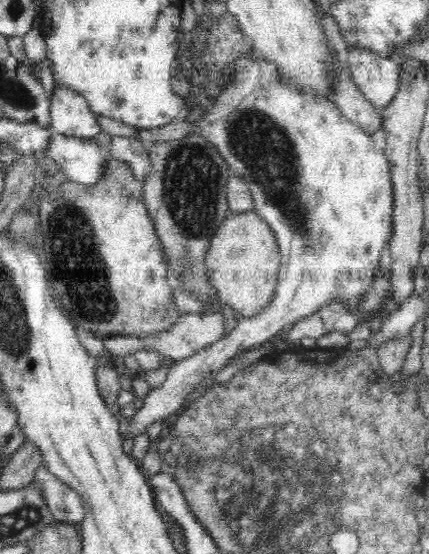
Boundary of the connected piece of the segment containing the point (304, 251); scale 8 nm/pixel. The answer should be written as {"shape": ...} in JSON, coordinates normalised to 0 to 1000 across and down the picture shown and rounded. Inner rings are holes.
{"shape":[[[590,88],[587,96],[569,96],[555,99],[548,110],[527,114],[520,128],[515,130],[522,148],[515,159],[515,168],[501,179],[487,179],[485,191],[480,193],[478,208],[471,208],[466,215],[452,224],[438,227],[431,220],[392,224],[373,231],[319,231],[326,253],[336,255],[345,262],[352,262],[359,255],[387,255],[387,253],[424,253],[429,245],[469,245],[478,249],[490,260],[503,265],[510,280],[522,287],[522,292],[536,301],[538,318],[557,318],[569,323],[569,329],[578,334],[585,347],[587,365],[585,370],[592,375],[594,386],[611,394],[636,417],[639,428],[646,431],[646,440],[653,453],[653,489],[650,505],[646,516],[639,520],[639,538],[629,542],[629,549],[615,554],[606,567],[587,570],[583,574],[566,572],[552,581],[548,594],[517,608],[508,617],[499,617],[492,625],[476,628],[462,639],[410,650],[406,661],[396,664],[387,686],[366,700],[352,702],[350,708],[331,720],[315,740],[315,745],[305,751],[305,758],[298,764],[294,776],[282,783],[282,794],[289,796],[294,787],[317,791],[326,783],[336,783],[359,762],[382,762],[382,758],[408,744],[420,744],[427,738],[427,731],[441,722],[445,704],[462,695],[480,677],[490,671],[517,666],[520,659],[552,648],[569,635],[604,626],[622,616],[634,616],[648,608],[648,597],[653,597],[667,585],[685,583],[711,570],[732,567],[746,554],[765,549],[776,542],[816,542],[821,547],[832,549],[841,538],[851,532],[853,525],[860,523],[862,516],[874,505],[881,484],[886,484],[886,458],[897,439],[909,437],[914,430],[914,419],[918,419],[918,406],[914,406],[914,386],[918,383],[918,356],[916,356],[916,336],[909,314],[909,291],[900,285],[897,274],[893,273],[883,249],[860,244],[853,236],[844,235],[830,222],[816,220],[795,204],[795,199],[772,181],[765,181],[760,173],[741,168],[723,168],[723,164],[699,164],[690,157],[681,157],[676,150],[662,150],[653,143],[653,132],[648,132],[648,121],[643,116],[625,106],[608,105],[608,101]]]}

